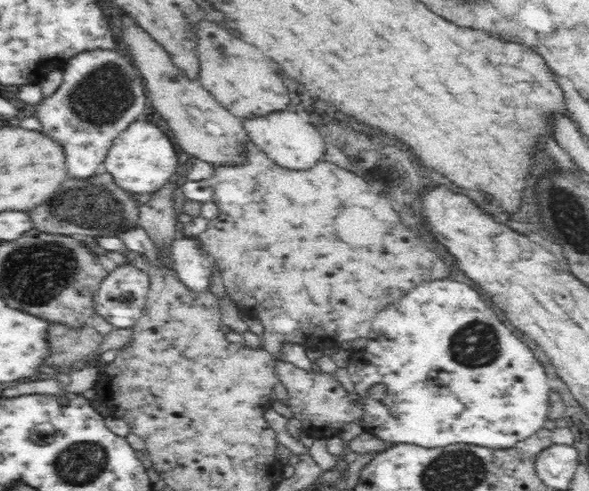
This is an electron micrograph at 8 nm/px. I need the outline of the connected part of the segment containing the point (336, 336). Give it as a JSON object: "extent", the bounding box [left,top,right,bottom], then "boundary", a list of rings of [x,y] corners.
{"extent":[198,142,452,362],"boundary":[[[252,142],[248,156],[250,162],[246,166],[216,166],[210,182],[220,216],[208,222],[208,230],[204,230],[198,240],[210,256],[218,258],[230,298],[246,310],[250,318],[256,318],[264,350],[268,350],[274,362],[286,362],[282,352],[286,342],[304,348],[328,348],[332,344],[368,338],[372,334],[370,322],[382,312],[382,306],[398,302],[406,292],[410,294],[412,288],[434,280],[434,276],[446,278],[446,274],[450,274],[452,256],[428,232],[428,224],[418,222],[418,214],[414,214],[414,206],[418,204],[410,202],[410,194],[406,194],[410,182],[422,174],[422,162],[414,162],[410,154],[406,154],[406,182],[398,186],[398,206],[394,206],[394,198],[384,198],[386,206],[376,206],[382,202],[382,198],[378,198],[382,194],[374,190],[374,184],[330,162],[318,162],[308,172],[284,170]]]}

